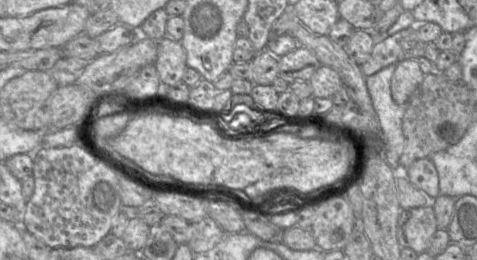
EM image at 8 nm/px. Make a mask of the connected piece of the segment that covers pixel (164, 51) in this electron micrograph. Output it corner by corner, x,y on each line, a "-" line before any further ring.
164,37
158,41
154,66
163,86
182,82
187,66
187,56
181,42

